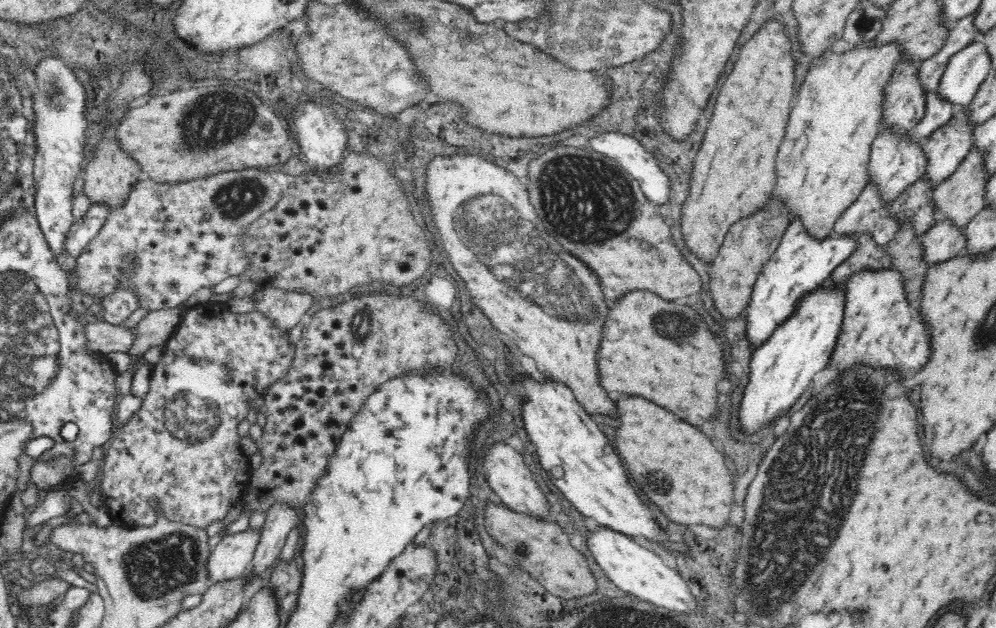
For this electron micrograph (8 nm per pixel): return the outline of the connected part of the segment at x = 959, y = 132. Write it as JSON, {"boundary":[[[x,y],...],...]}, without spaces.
{"boundary":[[[958,106],[958,108],[954,110],[954,118],[952,118],[948,124],[944,124],[942,128],[936,128],[936,130],[932,132],[932,136],[926,138],[926,142],[924,142],[924,152],[926,152],[926,156],[928,156],[926,176],[928,176],[928,180],[932,182],[932,188],[936,188],[938,184],[942,184],[942,182],[958,168],[958,164],[964,160],[964,156],[974,148],[976,128],[978,128],[978,126],[974,126],[974,124],[970,122],[970,110],[968,110],[968,106],[966,106],[966,108]]]}

